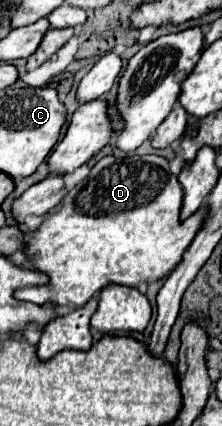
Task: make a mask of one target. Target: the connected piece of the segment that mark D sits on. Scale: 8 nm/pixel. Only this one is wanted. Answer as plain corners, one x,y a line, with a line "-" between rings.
128,154
124,158
104,156
94,164
90,176
76,184
64,198
62,206
50,214
42,226
34,232
32,240
26,244
24,252
34,256
36,270
48,274
50,282
42,288
24,288
16,292
16,298
44,304
54,302
56,306
64,306
68,302
76,306
84,306
96,292
100,292
108,284
124,284
138,286
140,282
156,282
168,276
184,256
184,250
200,232
204,224
206,206
196,210
188,220
180,220
184,190
174,174
170,174
170,164
162,156
138,156

